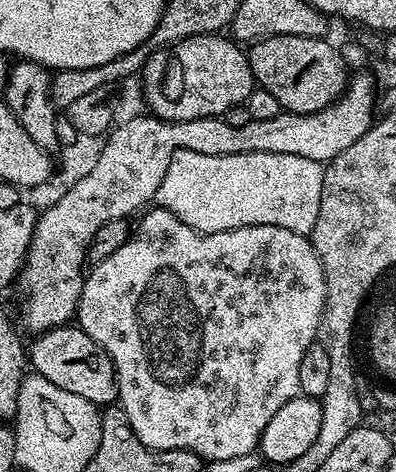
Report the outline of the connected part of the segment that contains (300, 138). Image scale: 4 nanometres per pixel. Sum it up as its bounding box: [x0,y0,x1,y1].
[16,72,376,336]

